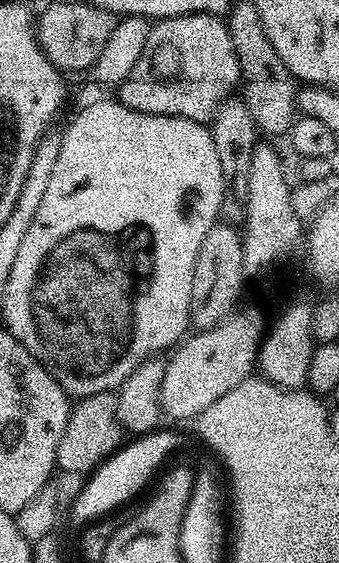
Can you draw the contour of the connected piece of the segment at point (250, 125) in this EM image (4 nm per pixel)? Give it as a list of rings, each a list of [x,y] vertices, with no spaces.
[[[240,96],[226,98],[215,112],[208,129],[216,144],[216,156],[220,160],[222,173],[222,213],[221,217],[231,224],[246,221],[246,201],[248,200],[248,164],[252,164],[252,152],[260,140],[258,125],[248,112],[246,101]]]

